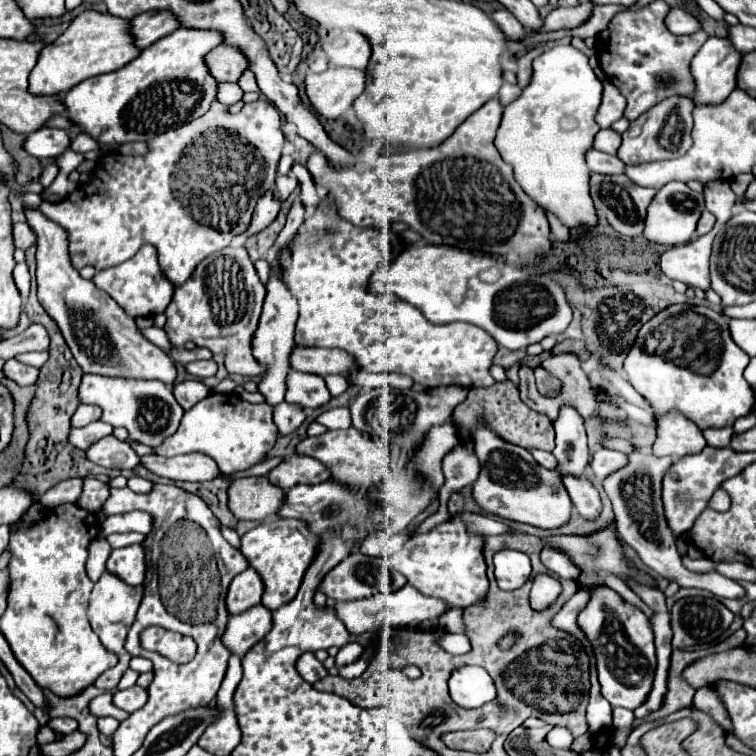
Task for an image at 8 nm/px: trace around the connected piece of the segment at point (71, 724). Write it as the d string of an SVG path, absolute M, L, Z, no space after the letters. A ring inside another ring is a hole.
M53 718L47 726L49 726L49 728L53 728L55 732L69 734L69 732L75 732L79 724L75 722L75 718Z

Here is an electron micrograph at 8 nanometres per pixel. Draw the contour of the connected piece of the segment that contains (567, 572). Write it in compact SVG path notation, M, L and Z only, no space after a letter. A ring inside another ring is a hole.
M545 546L541 550L541 562L555 574L559 574L561 578L571 578L571 570L573 570L573 564L571 560L567 558L567 554L563 554L561 550L555 550L555 548L549 548Z

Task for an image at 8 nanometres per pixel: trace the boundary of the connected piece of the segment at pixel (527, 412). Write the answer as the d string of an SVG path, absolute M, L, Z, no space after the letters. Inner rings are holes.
M495 382L493 386L489 388L471 388L467 398L453 410L453 416L455 420L467 430L467 432L473 432L473 426L477 420L485 418L489 422L489 426L501 436L505 438L507 442L511 444L517 444L521 448L527 448L527 450L553 450L553 422L539 414L539 412L533 412L531 408L527 408L521 398L519 398L519 390L513 386L513 382Z

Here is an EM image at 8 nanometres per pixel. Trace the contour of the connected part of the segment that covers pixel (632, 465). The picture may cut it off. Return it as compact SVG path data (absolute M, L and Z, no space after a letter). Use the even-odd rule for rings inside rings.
M635 448L631 454L627 454L627 460L629 464L623 466L623 470L617 470L615 474L609 474L607 480L603 480L605 494L613 504L617 534L639 554L647 567L670 582L676 582L680 587L704 589L721 598L733 598L733 600L743 598L745 590L735 580L725 578L719 572L695 574L681 564L675 546L675 536L667 528L667 520L663 516L663 502L661 502L661 480L665 470L671 466L671 458L657 458L653 452L643 452L641 448ZM645 476L649 478L649 484L645 482Z

